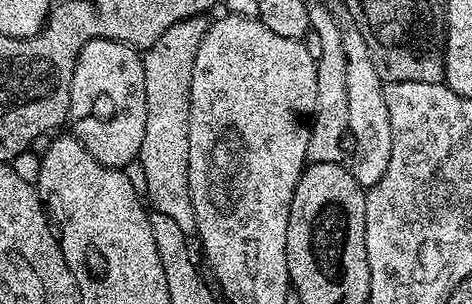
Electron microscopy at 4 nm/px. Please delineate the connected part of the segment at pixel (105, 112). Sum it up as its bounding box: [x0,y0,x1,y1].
[67,39,147,169]

